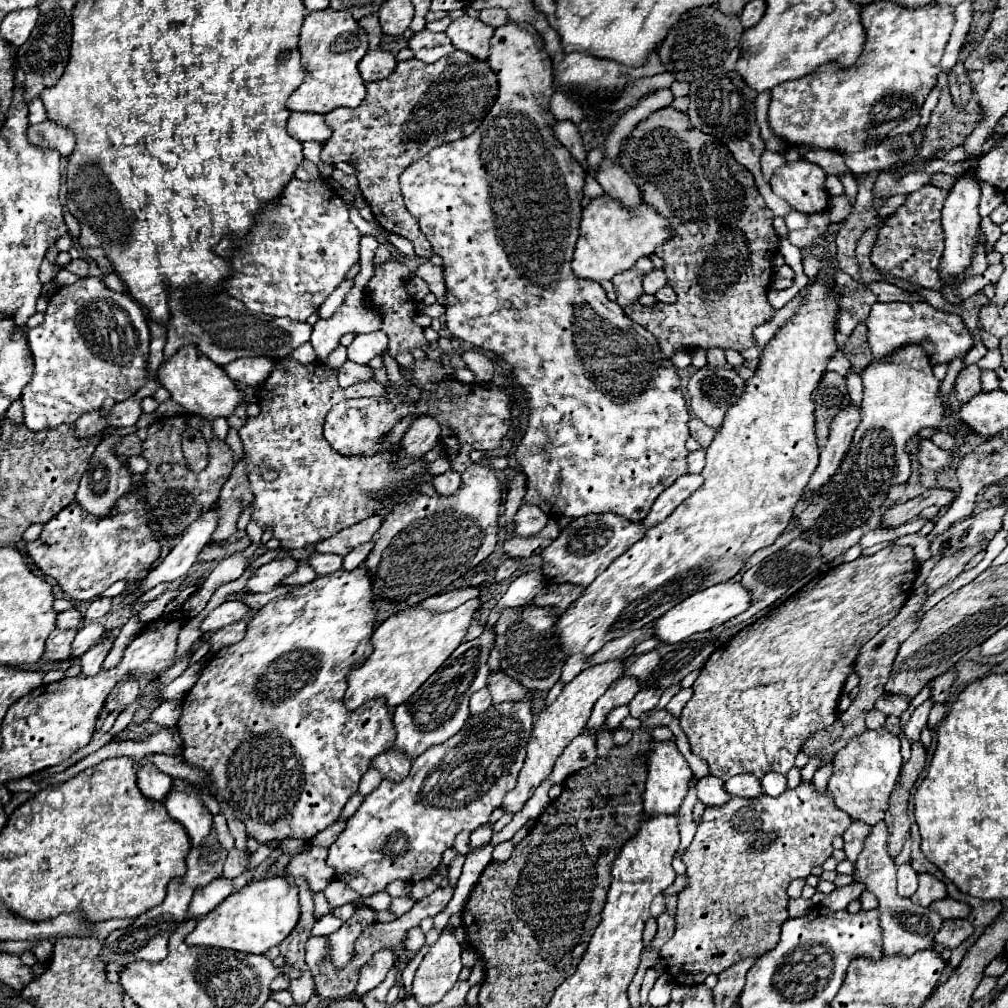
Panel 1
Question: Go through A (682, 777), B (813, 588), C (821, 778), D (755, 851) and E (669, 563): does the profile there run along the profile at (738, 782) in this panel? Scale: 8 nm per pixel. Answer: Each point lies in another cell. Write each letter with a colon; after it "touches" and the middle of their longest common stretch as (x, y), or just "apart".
A: apart
B: touches (743, 773)
C: apart
D: touches (747, 797)
E: apart

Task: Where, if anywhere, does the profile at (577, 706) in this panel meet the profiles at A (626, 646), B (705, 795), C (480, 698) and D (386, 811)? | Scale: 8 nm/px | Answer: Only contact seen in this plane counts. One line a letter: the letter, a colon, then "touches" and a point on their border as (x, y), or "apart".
A: touches (604, 662)
B: apart
C: apart
D: touches (523, 761)

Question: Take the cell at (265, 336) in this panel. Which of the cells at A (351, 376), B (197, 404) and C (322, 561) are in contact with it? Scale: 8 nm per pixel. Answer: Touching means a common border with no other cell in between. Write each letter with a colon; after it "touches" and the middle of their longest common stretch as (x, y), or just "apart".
A: apart
B: touches (198, 351)
C: apart

